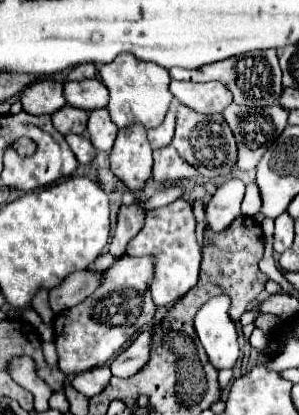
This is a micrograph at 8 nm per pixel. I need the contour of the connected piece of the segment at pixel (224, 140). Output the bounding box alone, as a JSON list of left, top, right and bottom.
[173,106,237,178]

